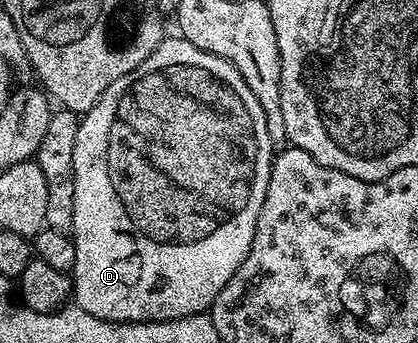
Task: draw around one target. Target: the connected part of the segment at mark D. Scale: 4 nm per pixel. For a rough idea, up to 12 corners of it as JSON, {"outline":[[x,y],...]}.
{"outline":[[181,36],[81,115],[72,302],[205,314],[275,146]]}

